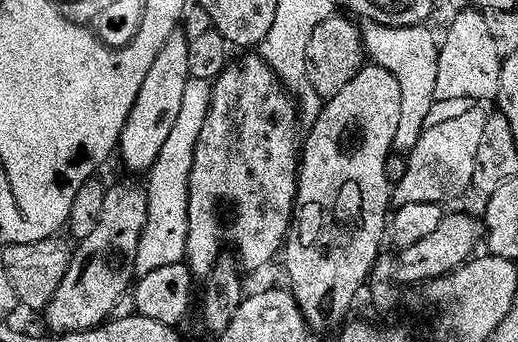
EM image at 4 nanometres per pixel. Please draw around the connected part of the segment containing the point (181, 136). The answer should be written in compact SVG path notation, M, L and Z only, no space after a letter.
M191 79L189 85L185 85L185 97L181 100L181 114L177 117L177 125L173 125L173 133L169 133L157 161L146 176L149 217L137 249L136 276L142 277L186 260L189 245L190 177L197 153L197 141L201 137L201 129L205 129L205 117L209 117L211 88L212 84L206 79Z

